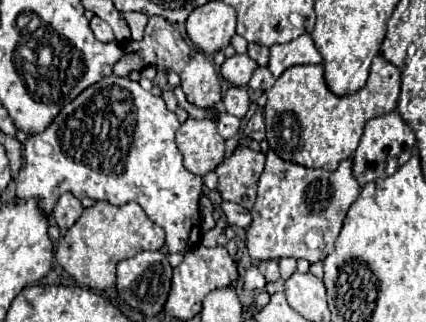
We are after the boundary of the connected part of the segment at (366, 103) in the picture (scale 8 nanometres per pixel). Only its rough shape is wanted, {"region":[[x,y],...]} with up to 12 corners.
{"region":[[375,56],[367,84],[335,96],[323,66],[267,90],[269,148],[337,170],[363,126],[397,108],[399,70]]}

